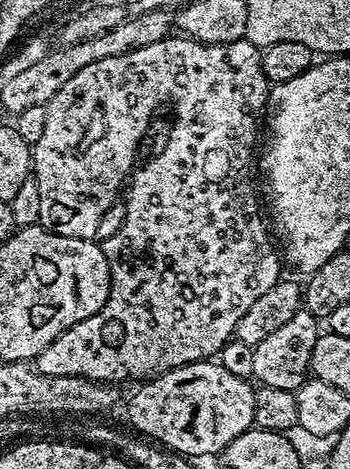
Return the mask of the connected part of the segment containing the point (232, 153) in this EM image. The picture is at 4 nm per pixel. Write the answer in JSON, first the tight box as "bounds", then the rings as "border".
{"bounds":[32,34,283,382],"border":[[[171,34],[165,40],[152,42],[152,46],[140,46],[140,50],[132,50],[128,54],[116,54],[116,58],[100,58],[100,62],[92,62],[92,66],[84,66],[80,74],[74,75],[50,99],[49,104],[46,105],[48,123],[44,126],[44,134],[40,137],[40,142],[32,145],[32,176],[40,186],[38,223],[50,232],[61,236],[97,237],[98,227],[105,222],[110,207],[118,200],[118,188],[125,186],[126,175],[134,168],[134,155],[138,152],[138,143],[150,138],[152,116],[164,116],[164,126],[162,126],[164,139],[161,141],[162,149],[143,166],[142,172],[136,173],[130,180],[122,225],[107,240],[101,241],[102,250],[110,261],[109,298],[100,311],[92,314],[92,318],[84,318],[84,322],[60,334],[60,338],[56,338],[52,346],[48,346],[38,355],[36,368],[41,375],[79,376],[85,380],[99,382],[115,382],[114,380],[138,382],[157,373],[163,367],[161,364],[165,360],[171,360],[169,363],[174,366],[194,364],[197,360],[209,360],[217,357],[229,340],[235,339],[234,331],[240,318],[244,318],[244,313],[251,308],[252,302],[256,302],[256,298],[260,298],[260,294],[264,294],[264,290],[271,288],[274,281],[283,275],[283,261],[280,259],[279,249],[277,252],[273,242],[270,241],[270,232],[262,221],[262,208],[258,205],[258,192],[254,189],[254,164],[256,168],[254,143],[258,140],[258,119],[261,116],[263,119],[268,108],[271,87],[270,81],[264,74],[262,49],[255,46],[251,40],[243,38],[227,44],[202,44],[199,40],[190,39],[189,36]]]}

